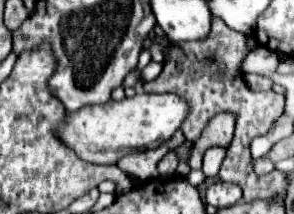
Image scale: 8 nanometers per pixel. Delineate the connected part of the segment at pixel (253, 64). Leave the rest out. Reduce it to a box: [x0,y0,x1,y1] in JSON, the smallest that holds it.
[242,46,278,78]

